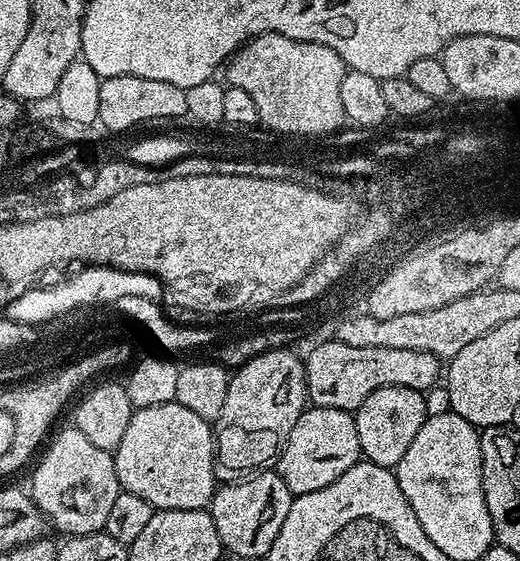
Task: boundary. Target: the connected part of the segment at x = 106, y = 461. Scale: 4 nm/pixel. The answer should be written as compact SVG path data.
M74 427L58 433L47 442L35 462L37 465L32 473L30 488L32 501L50 522L51 528L53 525L61 529L64 535L81 537L87 533L101 532L114 499L118 499L122 491L116 474L115 456L102 447L94 447L94 443L90 443L90 439Z

